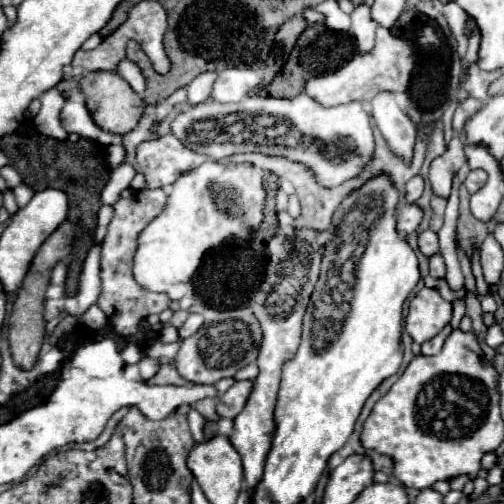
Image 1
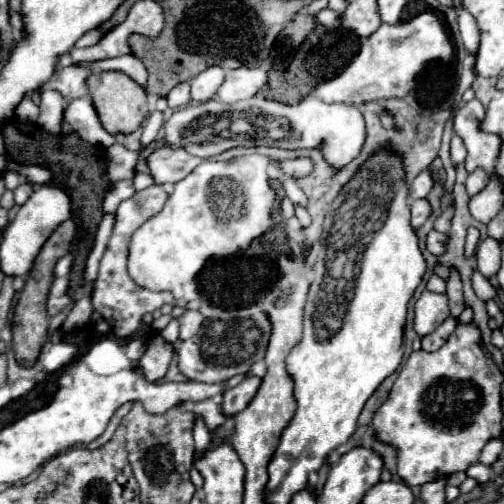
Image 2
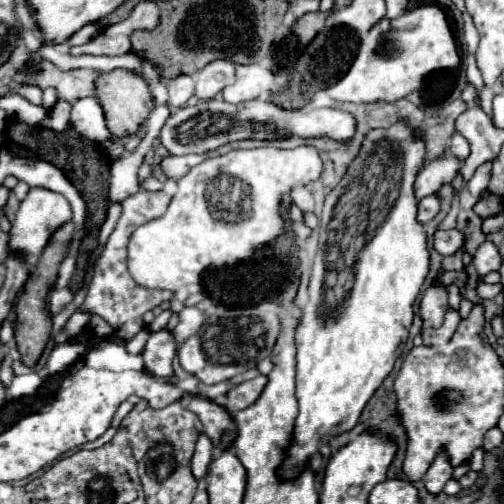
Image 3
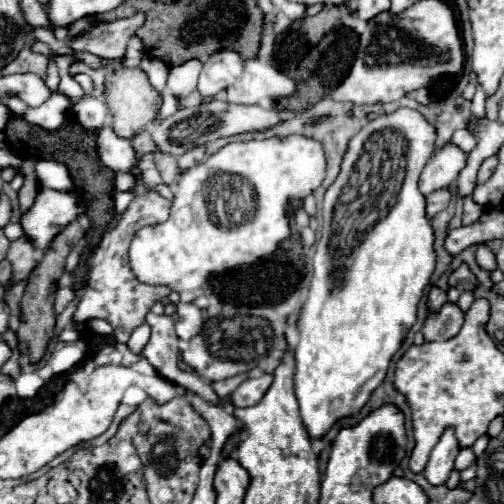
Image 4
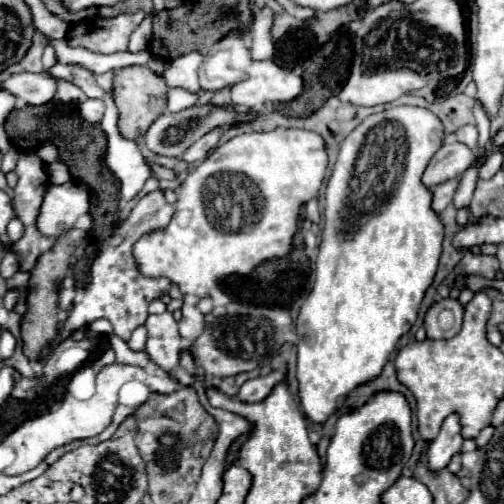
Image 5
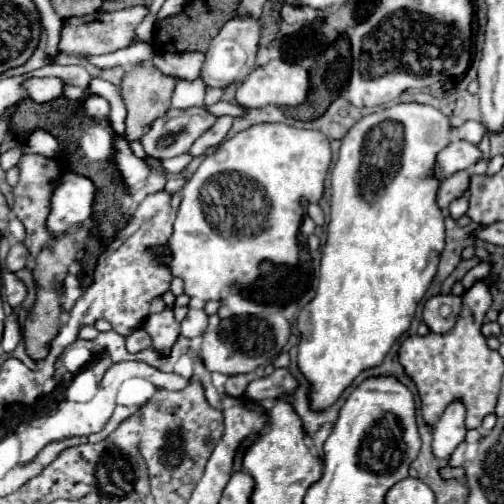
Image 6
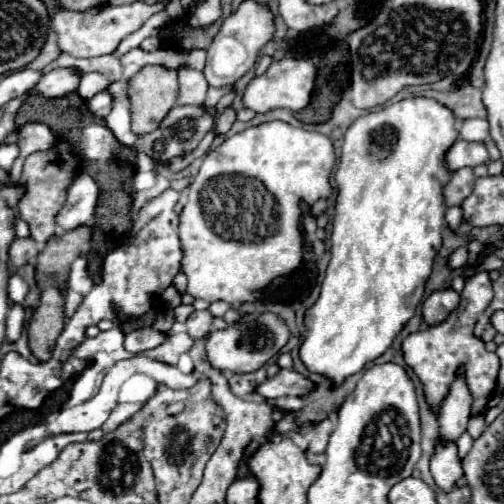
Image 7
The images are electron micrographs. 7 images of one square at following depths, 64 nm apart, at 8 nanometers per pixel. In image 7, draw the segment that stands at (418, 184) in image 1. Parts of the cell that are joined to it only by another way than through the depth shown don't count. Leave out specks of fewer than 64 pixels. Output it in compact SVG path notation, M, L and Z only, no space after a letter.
M458 140L446 152L446 164L450 170L460 170L464 166L476 168L476 166L486 164L486 162L488 162L488 148L484 146L484 142Z

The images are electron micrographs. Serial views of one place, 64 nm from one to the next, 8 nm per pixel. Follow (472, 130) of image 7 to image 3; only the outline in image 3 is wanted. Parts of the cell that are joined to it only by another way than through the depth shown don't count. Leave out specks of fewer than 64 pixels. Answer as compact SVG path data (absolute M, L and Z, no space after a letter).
M454 132L452 134L452 140L450 140L450 152L454 154L454 156L458 156L458 158L466 158L468 156L468 152L470 152L470 148L468 148L468 140L464 140L464 136L460 136L458 132Z

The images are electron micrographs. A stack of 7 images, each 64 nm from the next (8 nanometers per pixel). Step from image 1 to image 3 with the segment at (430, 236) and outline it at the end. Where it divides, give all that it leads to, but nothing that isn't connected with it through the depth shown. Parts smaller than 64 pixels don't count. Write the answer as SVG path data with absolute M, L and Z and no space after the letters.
M456 228L454 230L438 230L434 236L434 248L444 256L454 254L464 244L466 244L466 234L456 230Z

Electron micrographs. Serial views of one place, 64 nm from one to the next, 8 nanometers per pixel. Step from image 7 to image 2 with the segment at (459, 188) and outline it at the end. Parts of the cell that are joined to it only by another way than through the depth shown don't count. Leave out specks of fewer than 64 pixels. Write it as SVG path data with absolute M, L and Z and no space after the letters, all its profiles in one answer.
M424 198L424 200L414 200L412 204L412 226L414 228L420 228L432 214L432 206L430 202Z

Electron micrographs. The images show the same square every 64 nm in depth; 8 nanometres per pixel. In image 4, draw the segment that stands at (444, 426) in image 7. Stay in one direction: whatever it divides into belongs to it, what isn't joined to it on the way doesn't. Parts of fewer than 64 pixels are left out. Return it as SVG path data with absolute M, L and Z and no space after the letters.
M446 428L440 436L438 444L432 448L428 464L424 468L424 476L430 484L442 484L448 480L450 470L454 468L454 460L458 456L458 444L452 428Z

